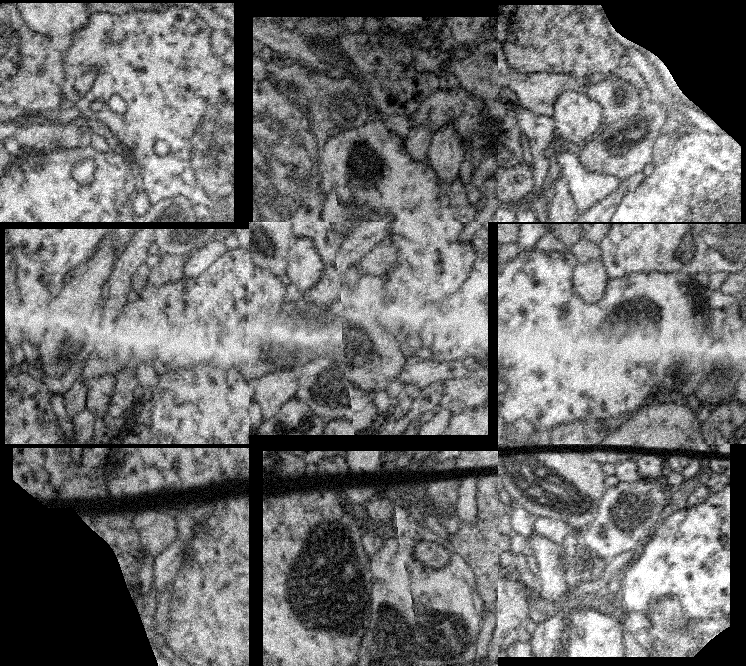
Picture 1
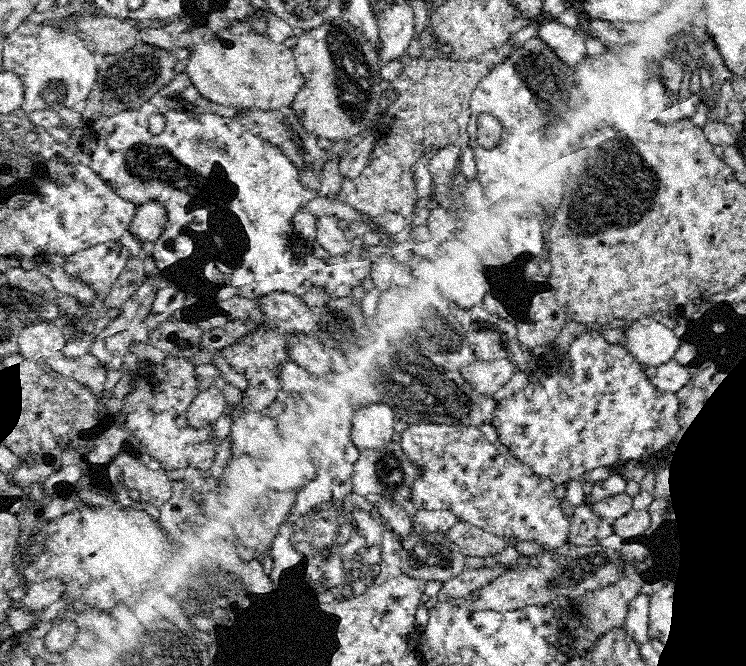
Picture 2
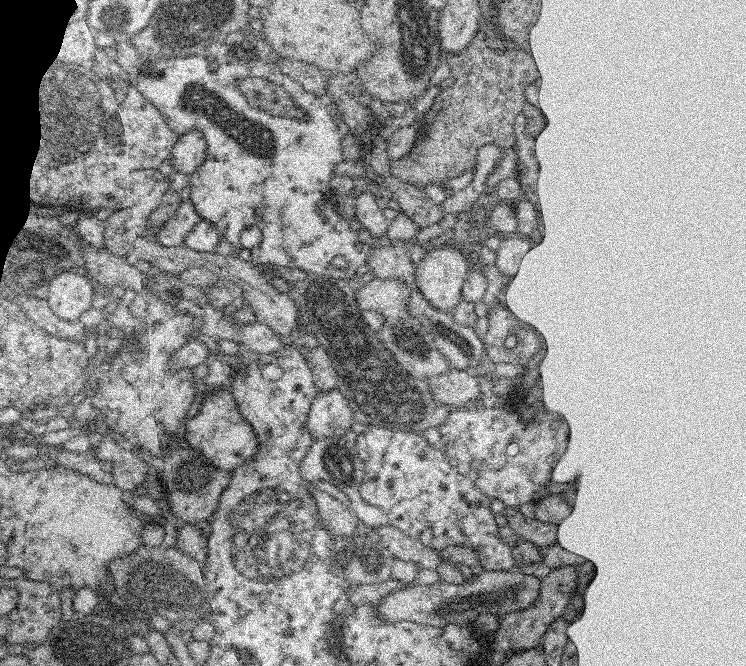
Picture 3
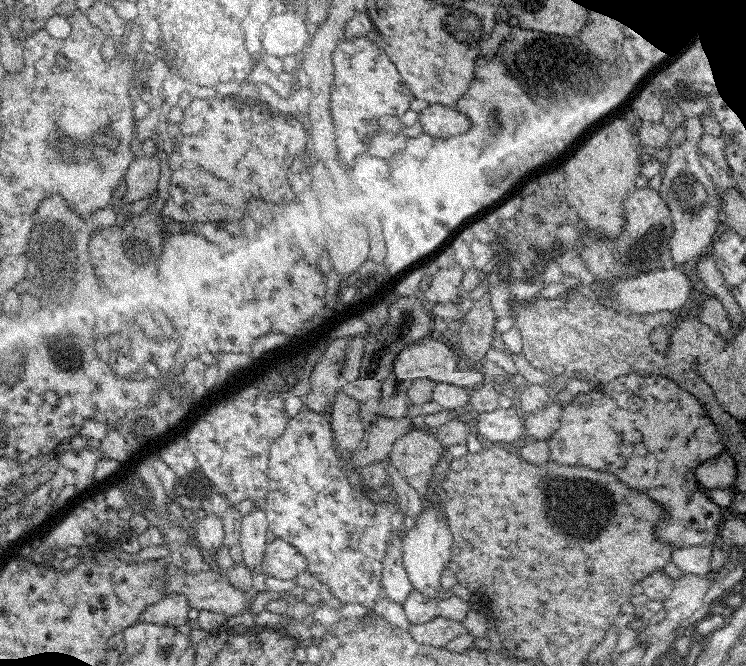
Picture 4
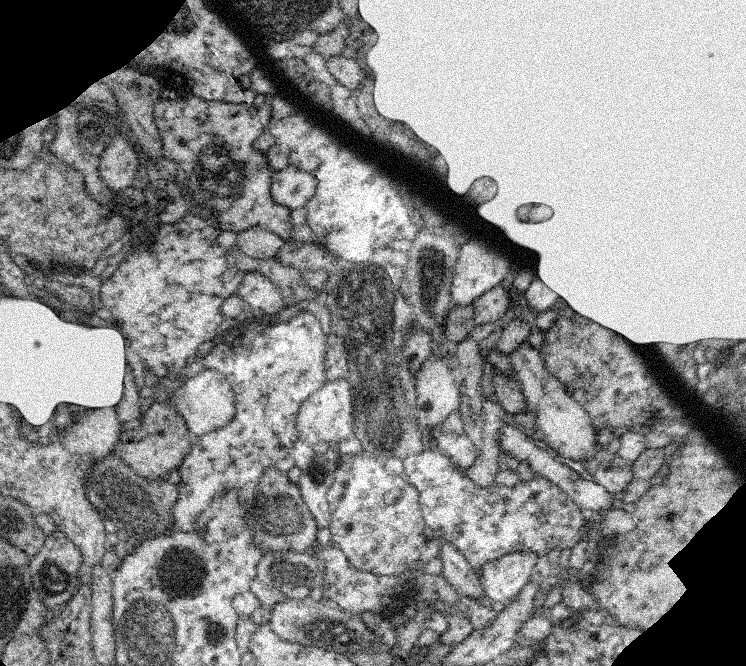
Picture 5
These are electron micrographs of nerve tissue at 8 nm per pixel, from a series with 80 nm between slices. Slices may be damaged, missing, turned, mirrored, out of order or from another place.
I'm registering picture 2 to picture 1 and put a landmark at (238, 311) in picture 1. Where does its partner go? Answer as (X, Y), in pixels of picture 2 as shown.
(449, 463)

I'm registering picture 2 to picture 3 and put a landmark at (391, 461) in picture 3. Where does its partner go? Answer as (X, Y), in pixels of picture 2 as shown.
(442, 461)

